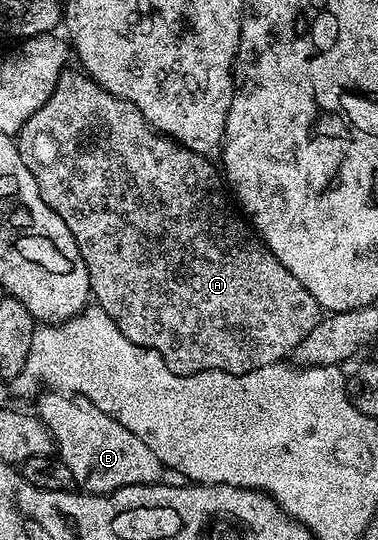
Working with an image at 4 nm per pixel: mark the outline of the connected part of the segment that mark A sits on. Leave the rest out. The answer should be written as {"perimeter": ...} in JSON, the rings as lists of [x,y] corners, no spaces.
{"perimeter":[[[66,70],[61,73],[51,98],[47,98],[47,102],[43,102],[43,106],[39,106],[31,118],[27,118],[16,142],[23,162],[27,162],[33,172],[39,194],[43,194],[43,202],[47,202],[47,206],[51,206],[51,210],[55,210],[55,214],[67,222],[67,230],[71,230],[71,238],[75,238],[75,246],[79,246],[79,254],[83,254],[89,275],[89,291],[96,307],[113,319],[115,326],[123,330],[128,340],[158,352],[175,374],[191,375],[199,371],[243,374],[282,363],[293,353],[295,346],[299,346],[299,342],[303,342],[307,334],[315,330],[323,315],[323,309],[315,302],[315,298],[307,294],[307,286],[303,286],[303,282],[299,282],[299,278],[295,278],[295,274],[291,274],[291,270],[287,270],[287,266],[283,266],[283,262],[271,254],[261,237],[235,211],[227,195],[226,185],[219,175],[218,165],[212,159],[195,154],[176,140],[161,135],[146,122],[141,111],[131,101],[103,90],[103,86],[89,79],[84,71],[76,71]]]}

